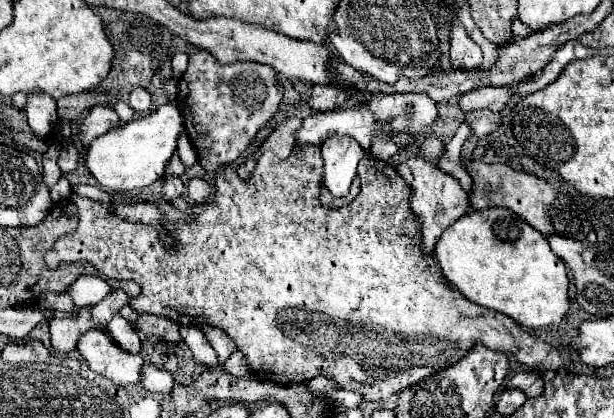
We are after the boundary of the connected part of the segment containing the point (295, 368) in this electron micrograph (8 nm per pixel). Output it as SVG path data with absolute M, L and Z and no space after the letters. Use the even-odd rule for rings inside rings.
M309 146L303 148L303 152L299 152L299 156L291 154L287 158L277 158L271 150L263 152L255 172L251 174L251 178L241 180L235 172L233 166L221 168L215 176L215 186L217 186L217 194L213 198L213 202L209 202L201 212L191 214L185 220L175 222L175 230L171 230L169 234L173 236L175 246L169 248L165 246L165 242L159 236L159 230L155 230L153 226L147 226L143 222L129 222L119 218L111 206L105 206L101 202L95 202L91 198L81 198L77 194L71 194L71 200L77 206L79 212L79 226L75 230L75 234L71 236L63 236L59 238L53 248L47 252L45 262L49 268L57 268L61 262L79 262L79 260L87 260L91 264L95 264L95 268L111 278L117 280L135 280L141 286L141 296L131 298L129 306L135 314L153 314L153 316L163 316L169 318L173 322L177 322L179 326L201 326L201 324L209 324L209 326L217 326L223 332L227 332L231 336L231 340L237 344L237 348L247 356L247 362L253 370L253 374L257 374L259 380L267 380L273 384L281 384L281 386L291 386L291 384L301 384L305 380L311 380L313 376L325 376L329 380L333 380L337 384L337 388L343 390L357 390L363 394L365 400L375 402L375 400L387 400L389 396L405 390L407 386L417 384L419 380L423 380L425 376L447 368L451 364L455 364L457 360L461 360L473 346L475 342L483 342L487 348L497 350L497 352L505 352L515 356L515 360L521 366L527 368L535 368L535 370L567 370L573 368L573 364L569 364L567 360L563 360L563 354L559 348L549 346L547 342L535 340L533 336L529 336L523 328L519 328L519 324L511 318L507 318L505 314L493 312L489 308L477 306L473 302L467 302L459 290L449 288L443 284L441 278L441 270L437 268L437 264L425 256L419 246L419 224L413 218L413 214L409 212L409 194L411 188L405 184L405 180L395 172L393 166L389 166L383 160L371 158L369 154L365 154L365 158L361 158L361 164L357 168L357 176L361 180L361 192L357 194L357 198L347 204L345 208L337 208L337 210L327 210L321 206L319 202L319 180L321 180L321 148L319 146Z

